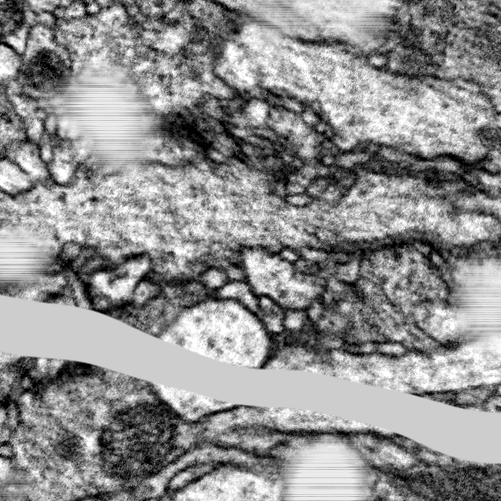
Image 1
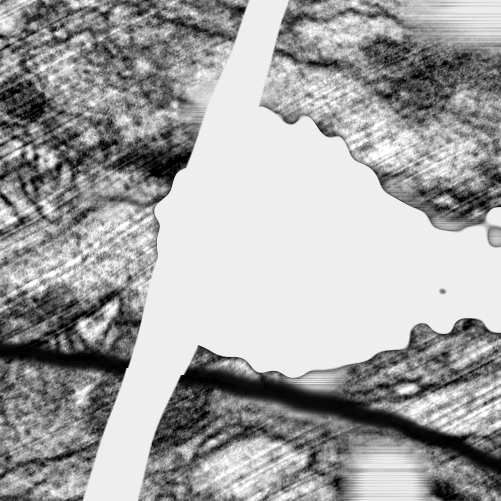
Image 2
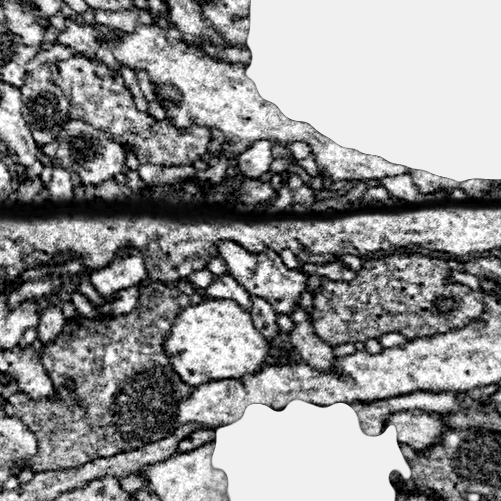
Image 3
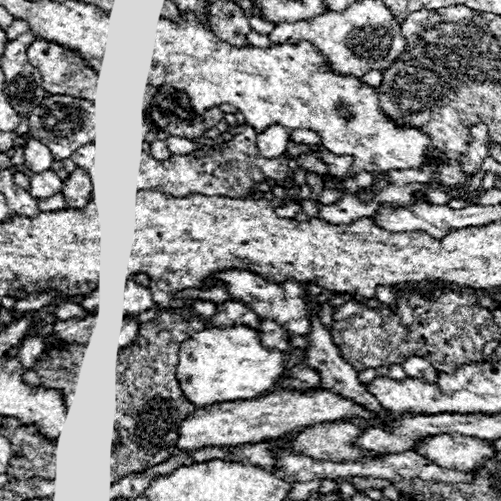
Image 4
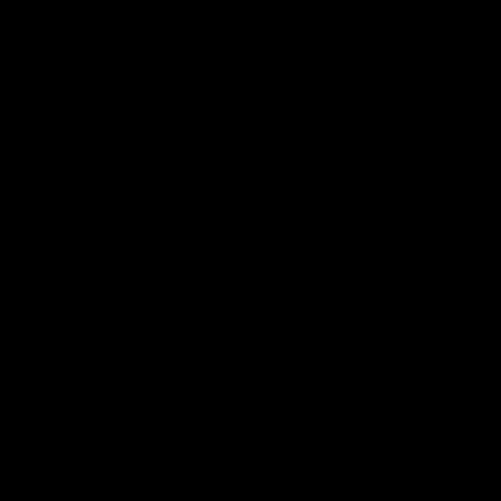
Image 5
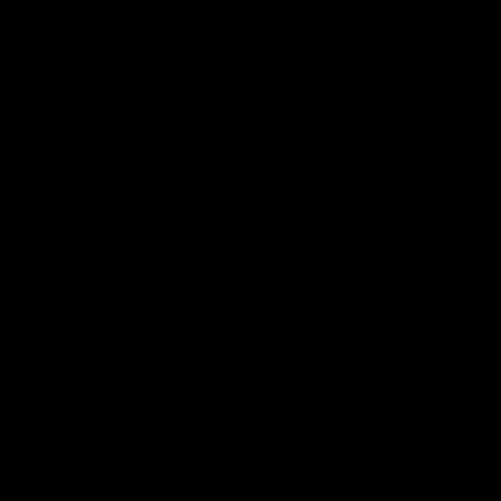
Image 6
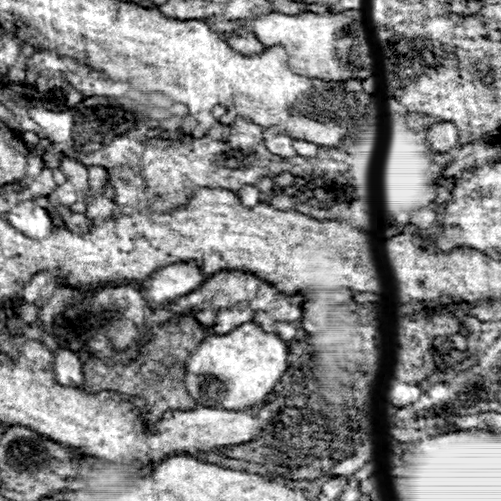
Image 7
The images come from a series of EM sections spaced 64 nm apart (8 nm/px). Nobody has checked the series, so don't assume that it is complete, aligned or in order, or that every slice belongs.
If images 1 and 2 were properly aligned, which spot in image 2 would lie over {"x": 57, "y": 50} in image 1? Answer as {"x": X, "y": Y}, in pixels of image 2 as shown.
{"x": 27, "y": 75}

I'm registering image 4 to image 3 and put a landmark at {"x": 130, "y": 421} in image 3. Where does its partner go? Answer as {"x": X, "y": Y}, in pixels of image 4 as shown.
{"x": 145, "y": 440}

